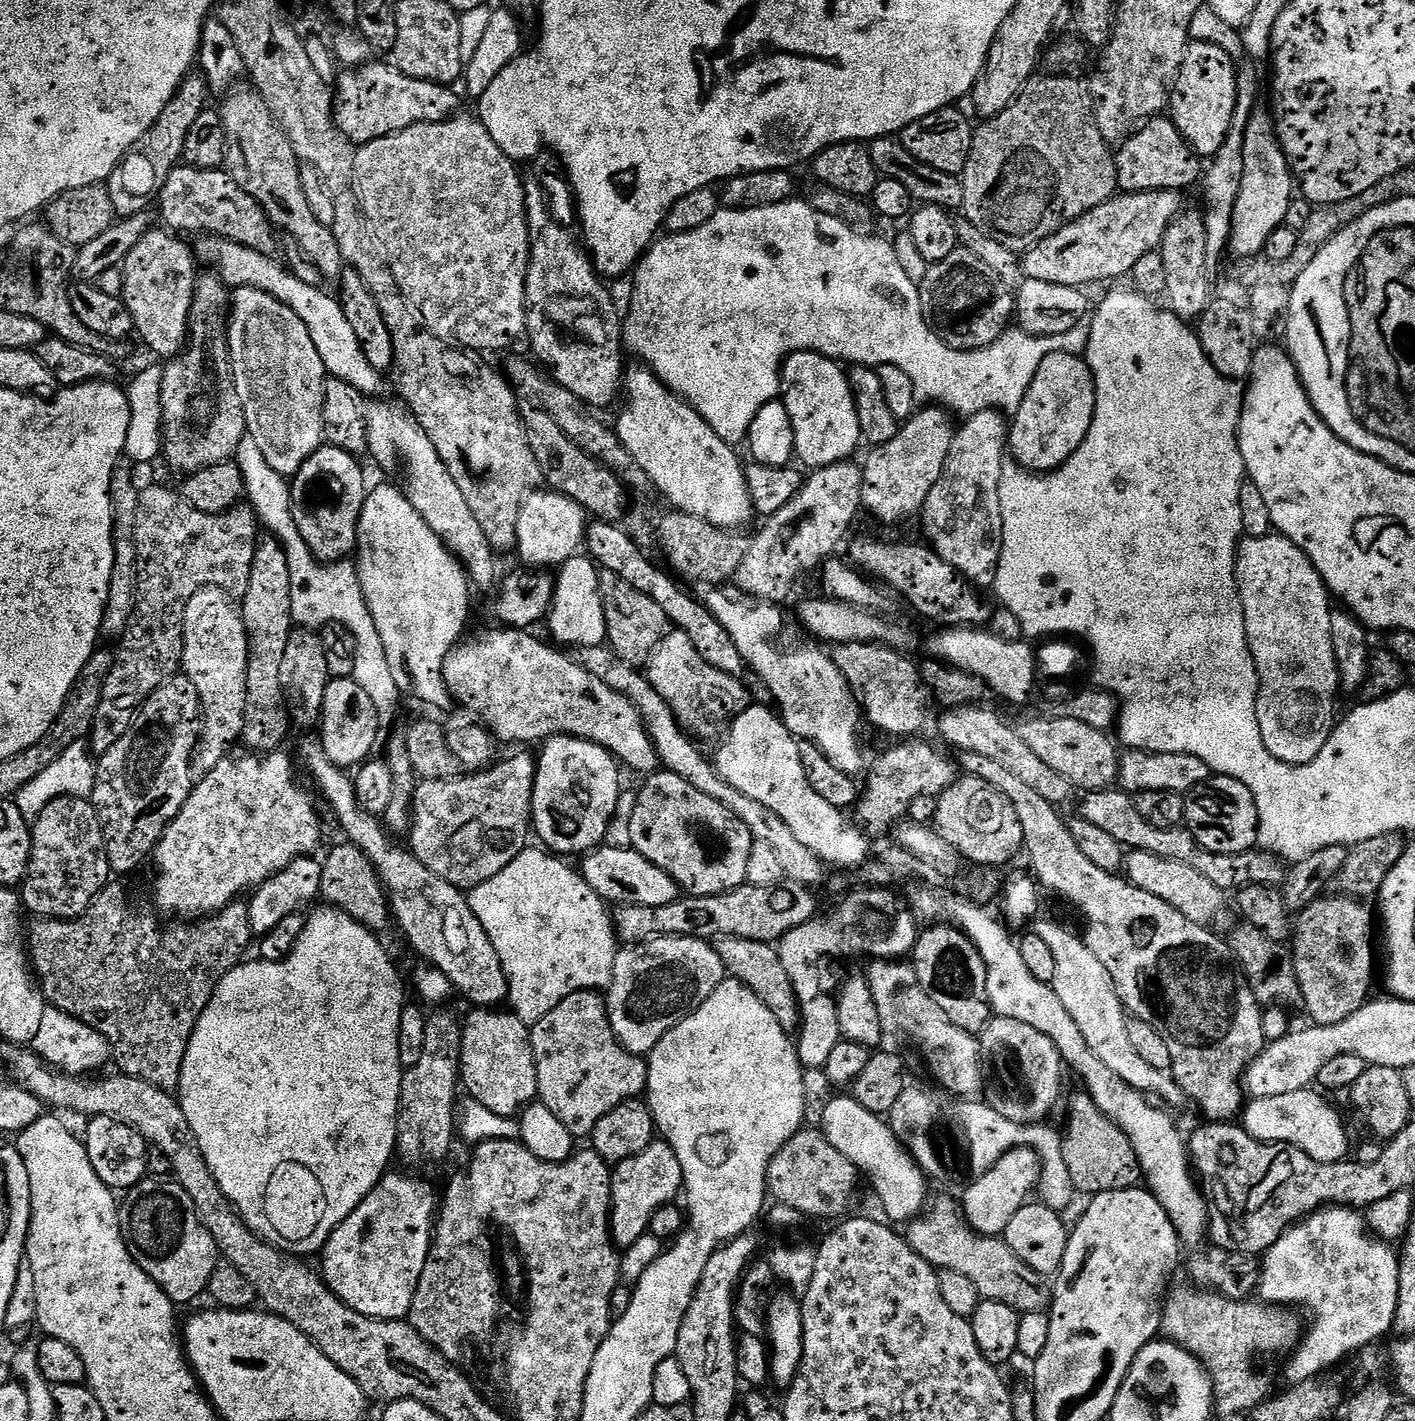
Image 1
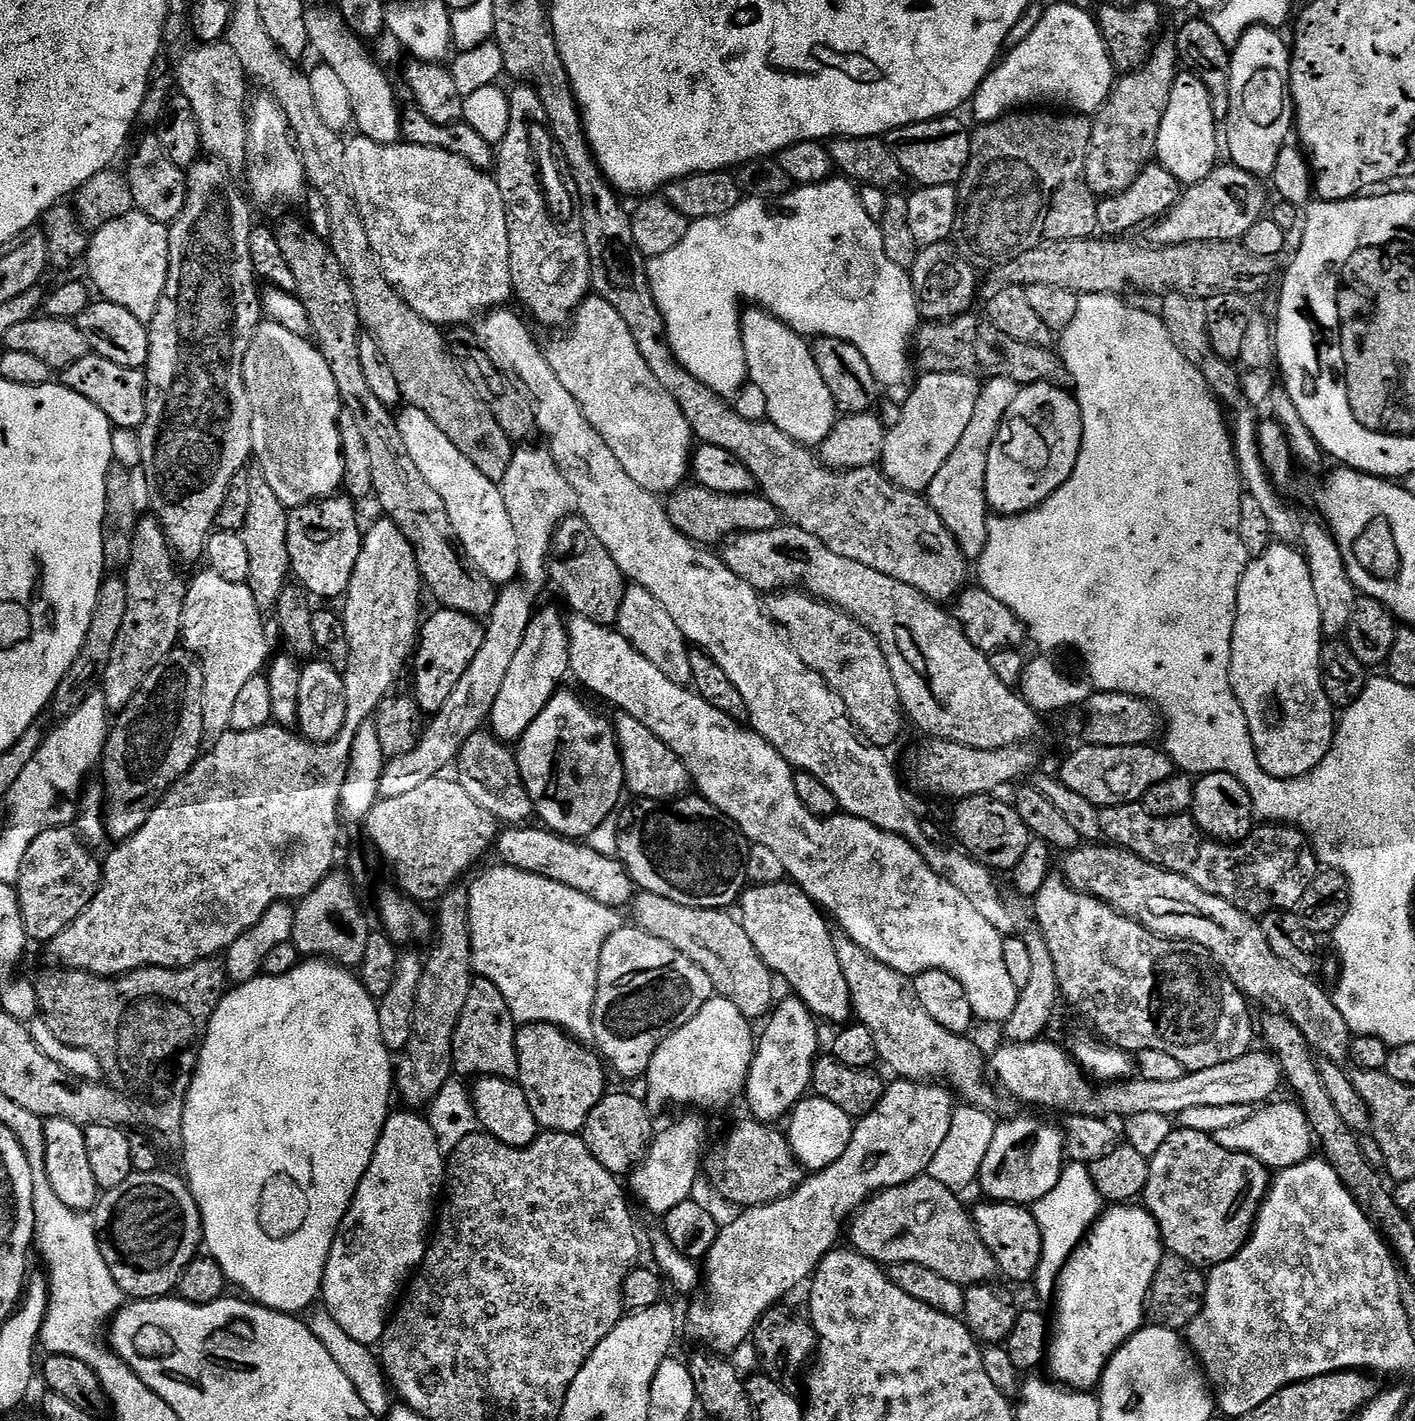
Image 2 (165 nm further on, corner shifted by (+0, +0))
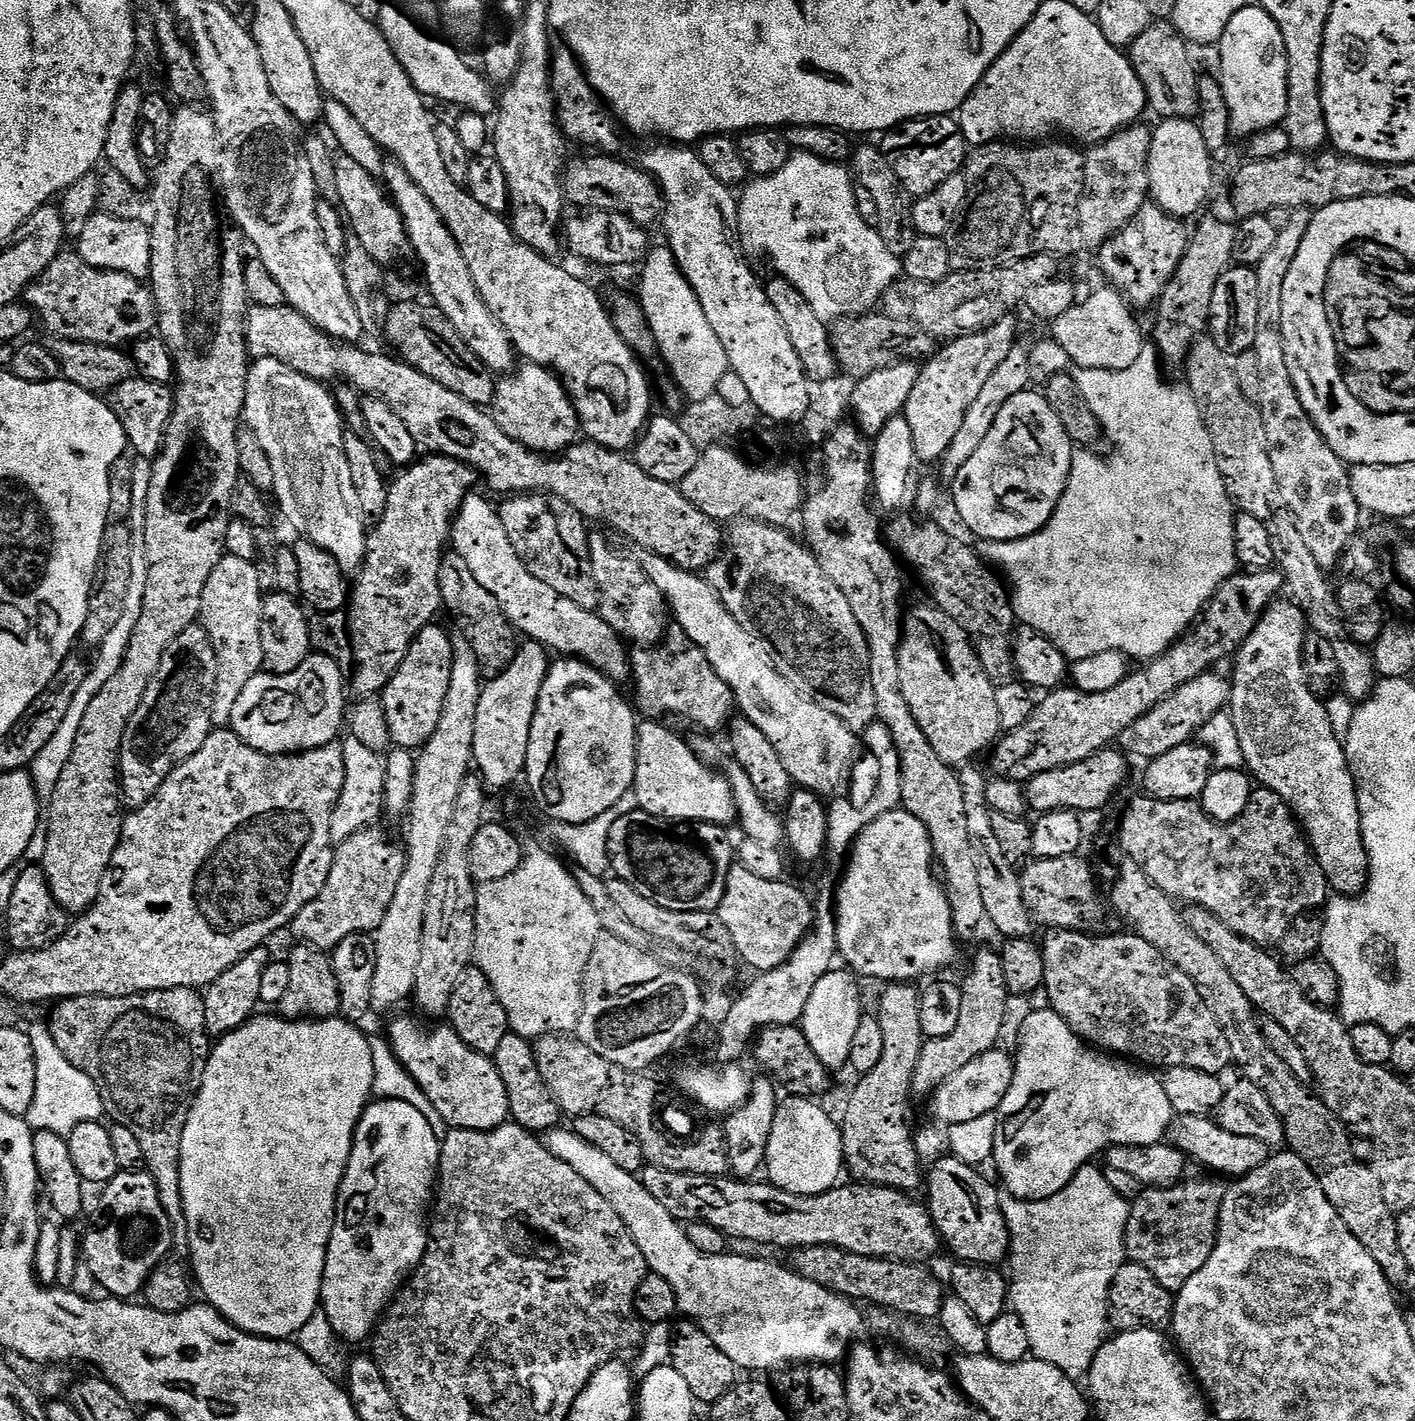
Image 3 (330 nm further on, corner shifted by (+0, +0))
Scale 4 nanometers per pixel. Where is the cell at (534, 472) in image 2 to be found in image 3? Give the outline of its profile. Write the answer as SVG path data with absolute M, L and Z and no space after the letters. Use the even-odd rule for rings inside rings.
M524 362L511 374L505 375L496 384L490 411L498 426L506 434L510 434L514 442L522 442L522 446L526 446L531 452L562 453L577 443L578 433L581 431L580 420L559 376L551 368L543 368L541 364Z

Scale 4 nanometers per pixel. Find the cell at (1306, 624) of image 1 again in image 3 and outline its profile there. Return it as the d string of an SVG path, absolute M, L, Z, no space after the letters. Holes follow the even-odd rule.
M1277 598L1272 605L1264 611L1264 617L1254 626L1250 638L1240 648L1234 657L1236 669L1230 675L1230 712L1232 708L1232 728L1236 731L1236 740L1240 743L1240 752L1244 755L1243 767L1254 777L1257 785L1274 790L1289 806L1292 807L1292 814L1300 822L1300 827L1308 843L1312 846L1312 853L1315 854L1317 862L1328 879L1329 889L1333 893L1342 896L1359 896L1368 885L1368 851L1364 848L1364 839L1360 829L1360 797L1356 786L1356 777L1348 762L1348 756L1344 753L1344 746L1341 740L1334 734L1334 727L1330 724L1327 716L1325 701L1317 696L1308 682L1308 675L1304 669L1304 641L1308 639L1310 629L1308 620L1302 610L1288 598Z

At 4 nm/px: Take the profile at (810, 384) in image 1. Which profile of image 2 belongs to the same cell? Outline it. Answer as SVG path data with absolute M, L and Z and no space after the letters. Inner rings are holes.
M755 306L741 315L740 341L744 347L748 380L766 394L768 423L778 426L778 430L794 438L794 442L819 446L830 430L834 430L838 409L826 382L822 382L822 374L818 374L809 341Z

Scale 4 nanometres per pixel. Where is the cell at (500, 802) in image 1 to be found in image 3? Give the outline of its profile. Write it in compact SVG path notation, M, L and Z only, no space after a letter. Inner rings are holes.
M369 826L358 830L358 834L354 834L350 838L339 841L335 845L332 853L332 865L330 866L330 878L326 878L326 886L322 886L322 890L318 894L318 898L314 902L304 904L302 910L293 918L290 925L290 933L292 932L293 941L307 944L317 950L331 950L336 948L342 942L342 938L350 938L350 934L358 934L359 932L367 932L369 934L375 933L378 926L382 926L382 918L386 918L386 910L390 910L390 902L394 902L394 894L400 885L400 879L404 873L404 857L406 855L405 849L400 848L396 844L388 844L388 836L382 829L377 826Z

